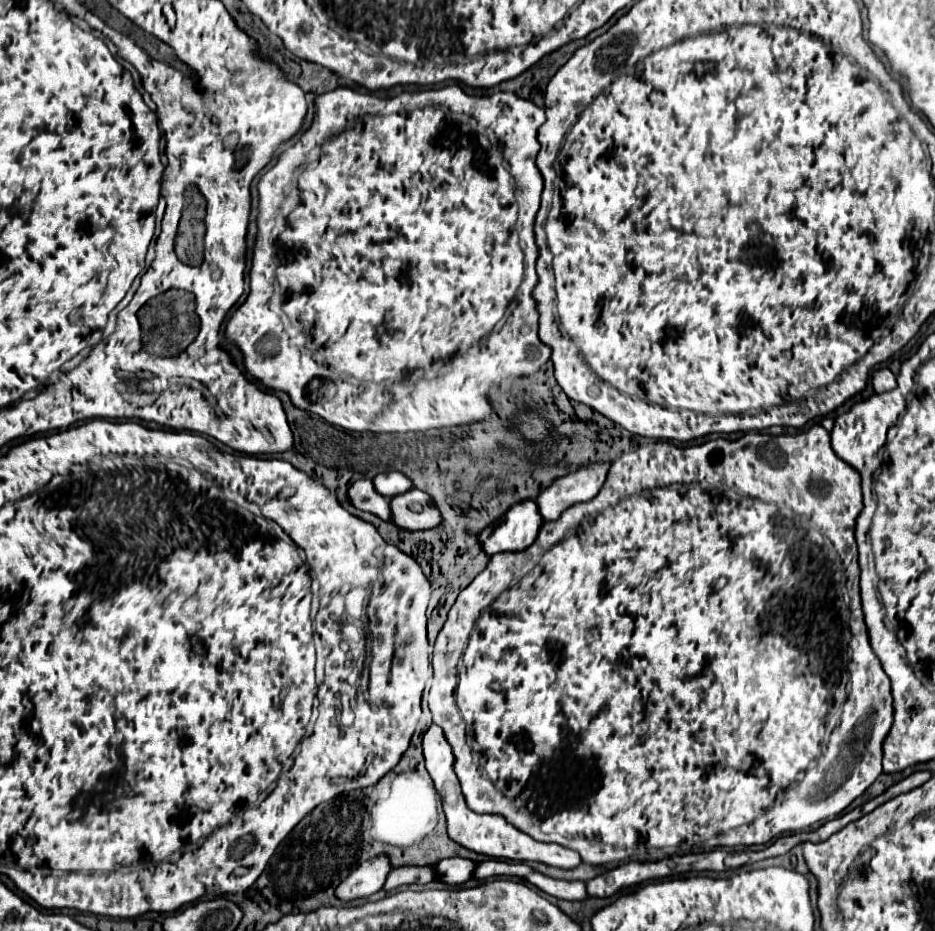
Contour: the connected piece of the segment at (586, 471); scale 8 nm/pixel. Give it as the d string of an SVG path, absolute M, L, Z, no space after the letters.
M610 461L580 465L580 467L576 467L576 471L554 479L552 485L548 485L536 497L538 509L542 511L542 519L544 521L558 519L558 515L564 509L572 507L574 503L594 499L600 493L602 485L608 477L610 465L612 465Z

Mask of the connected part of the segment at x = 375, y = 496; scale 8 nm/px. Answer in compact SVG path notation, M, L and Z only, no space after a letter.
M360 479L356 481L350 491L350 501L362 509L362 511L370 511L374 515L378 515L380 519L384 521L390 521L392 519L392 509L390 509L390 499L380 495L376 489L374 489L374 483L370 479Z

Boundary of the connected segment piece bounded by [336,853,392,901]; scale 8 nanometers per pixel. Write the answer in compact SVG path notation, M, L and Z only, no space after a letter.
M378 855L368 861L364 861L356 871L352 871L350 877L346 877L338 887L336 895L342 901L358 899L358 897L368 897L384 887L384 881L388 873L392 871L388 855Z

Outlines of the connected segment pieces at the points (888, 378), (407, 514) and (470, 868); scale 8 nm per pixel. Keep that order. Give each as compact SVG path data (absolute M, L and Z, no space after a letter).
M882 367L882 369L874 371L874 375L872 375L872 385L874 385L874 391L876 391L876 393L892 391L892 389L896 387L896 375L894 375L888 367Z
M412 489L406 495L392 499L394 507L394 523L402 529L418 531L418 529L434 529L442 523L442 513L432 501L430 495L426 495L420 489Z
M450 857L438 863L438 877L450 885L460 885L472 879L474 869L476 869L474 861L462 857Z

